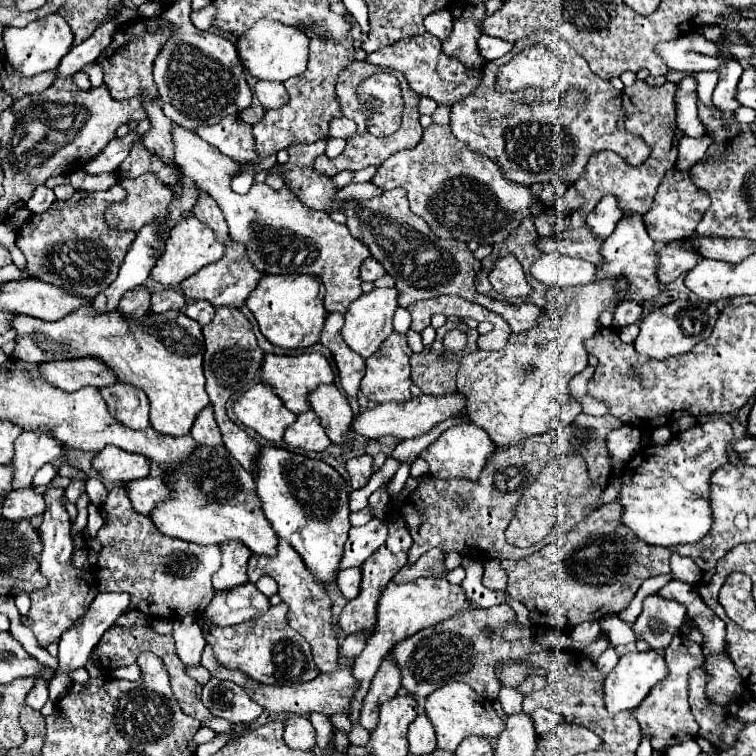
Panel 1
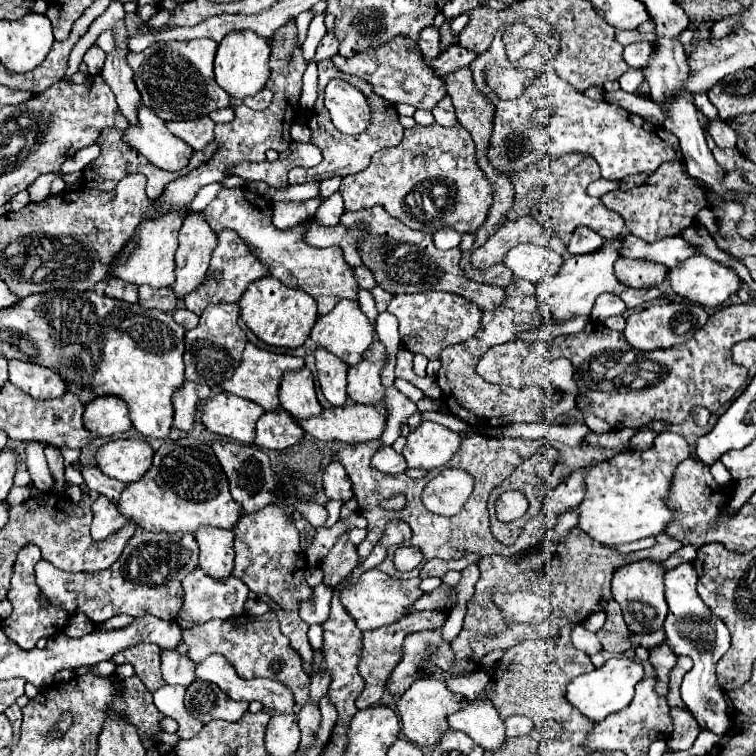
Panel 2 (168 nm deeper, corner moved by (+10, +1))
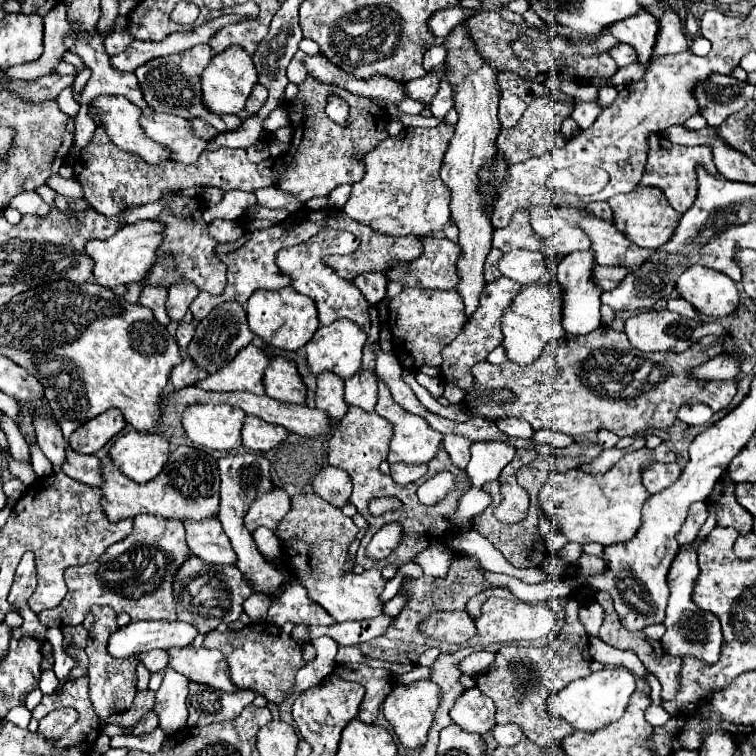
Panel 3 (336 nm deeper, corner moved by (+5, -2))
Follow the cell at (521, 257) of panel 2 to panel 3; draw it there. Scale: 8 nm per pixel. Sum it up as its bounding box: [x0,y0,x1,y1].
[497,249,547,285]

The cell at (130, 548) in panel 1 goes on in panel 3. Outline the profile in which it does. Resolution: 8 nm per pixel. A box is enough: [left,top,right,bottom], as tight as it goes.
[39,515,189,627]

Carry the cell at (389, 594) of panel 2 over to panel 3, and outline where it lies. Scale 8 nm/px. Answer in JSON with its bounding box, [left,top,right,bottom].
[275,493,385,623]

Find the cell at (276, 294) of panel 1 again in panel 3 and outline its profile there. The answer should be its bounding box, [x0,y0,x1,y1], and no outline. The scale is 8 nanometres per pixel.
[247,287,319,351]

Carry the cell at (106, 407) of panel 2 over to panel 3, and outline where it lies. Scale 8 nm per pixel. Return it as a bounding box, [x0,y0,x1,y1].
[69,411,125,453]

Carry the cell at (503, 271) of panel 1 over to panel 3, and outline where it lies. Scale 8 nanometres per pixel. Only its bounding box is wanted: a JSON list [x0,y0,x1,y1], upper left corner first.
[493,209,543,253]

